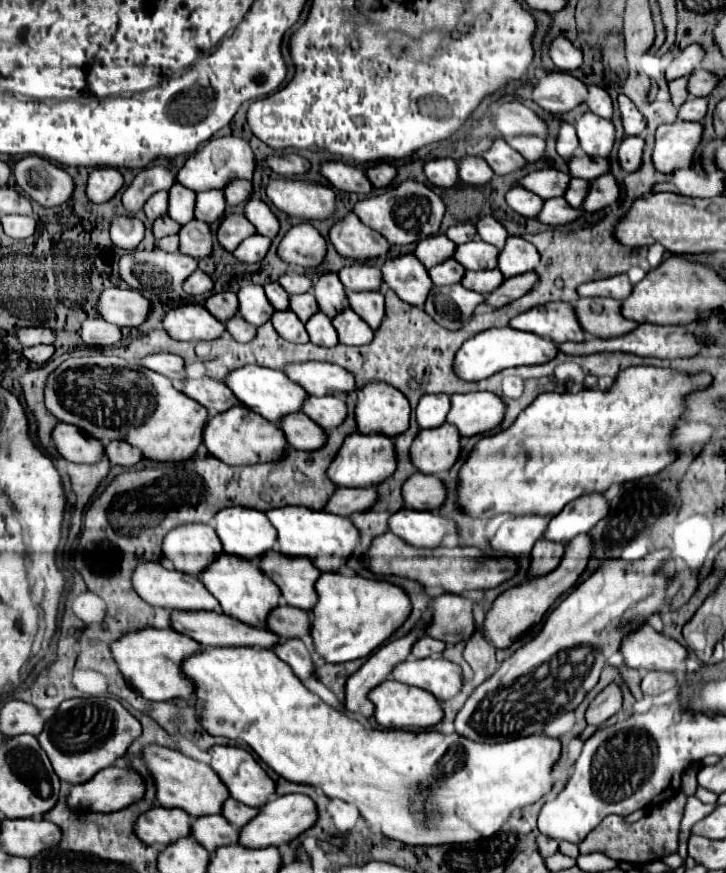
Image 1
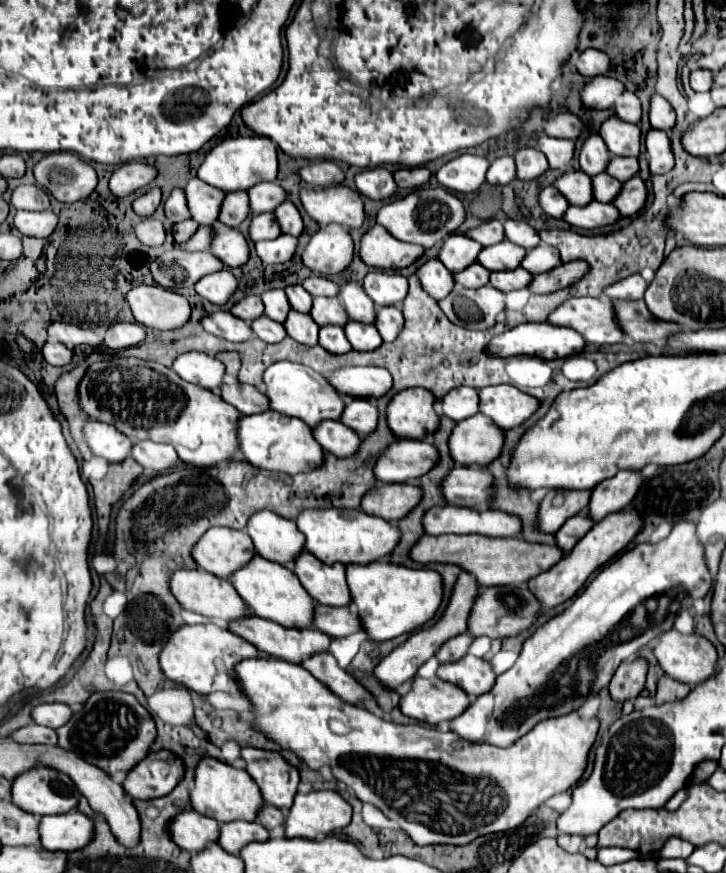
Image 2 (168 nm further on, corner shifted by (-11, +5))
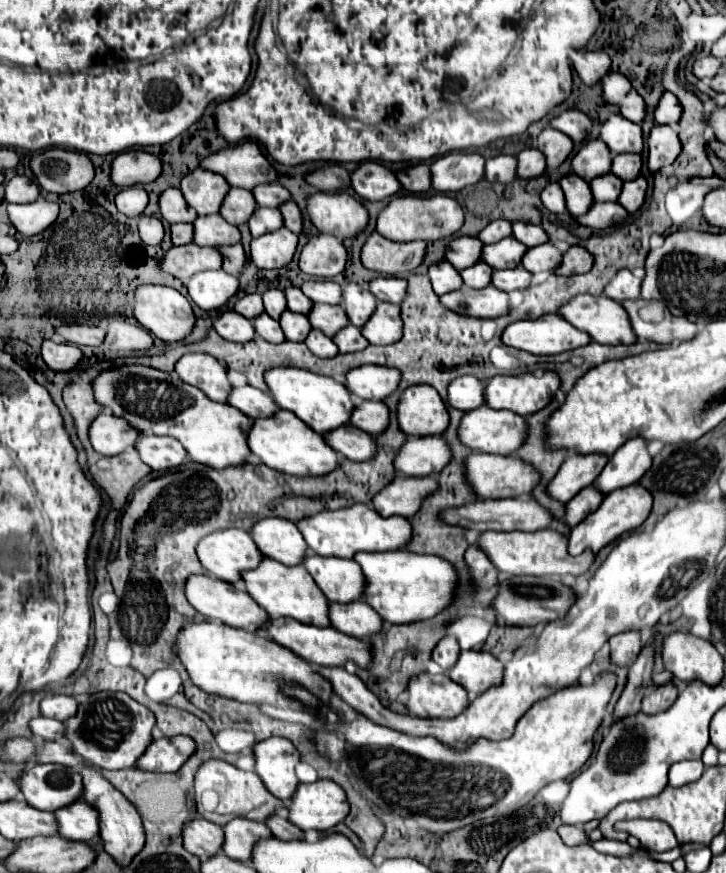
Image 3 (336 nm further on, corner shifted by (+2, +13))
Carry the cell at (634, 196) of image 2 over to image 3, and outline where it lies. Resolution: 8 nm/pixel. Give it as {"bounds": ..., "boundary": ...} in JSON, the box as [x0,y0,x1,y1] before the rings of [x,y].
{"bounds":[617,176,647,212],"boundary":[[[643,176],[629,180],[623,184],[623,190],[617,198],[617,202],[627,210],[627,212],[637,212],[645,200],[645,192],[647,192],[647,180]]]}

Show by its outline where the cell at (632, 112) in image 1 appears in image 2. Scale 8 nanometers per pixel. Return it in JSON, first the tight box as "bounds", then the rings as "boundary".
{"bounds":[650,96,674,130],"boundary":[[[652,96],[652,104],[650,104],[650,124],[652,128],[658,130],[672,130],[674,128],[674,108],[670,106],[670,102],[666,102],[666,98],[662,96]]]}

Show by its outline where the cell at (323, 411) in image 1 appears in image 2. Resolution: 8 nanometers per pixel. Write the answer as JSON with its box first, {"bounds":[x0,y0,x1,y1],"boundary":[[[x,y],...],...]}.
{"bounds":[342,398,378,436],"boundary":[[[346,398],[346,410],[342,414],[342,424],[352,428],[358,436],[366,436],[378,426],[378,408],[374,400],[366,398]]]}

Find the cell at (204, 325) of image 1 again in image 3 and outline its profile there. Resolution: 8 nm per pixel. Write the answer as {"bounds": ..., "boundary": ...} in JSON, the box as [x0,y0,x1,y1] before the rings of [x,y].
{"bounds":[213,310,255,342],"boundary":[[[227,310],[223,312],[215,322],[213,322],[213,328],[219,336],[223,336],[225,340],[233,340],[233,342],[247,342],[249,338],[253,338],[255,330],[253,330],[253,324],[251,320],[243,318],[241,314],[233,312],[233,310]]]}

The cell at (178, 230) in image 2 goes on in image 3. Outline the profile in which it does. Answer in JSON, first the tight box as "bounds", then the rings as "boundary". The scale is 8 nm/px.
{"bounds":[171,222,193,246],"boundary":[[[187,222],[171,224],[171,240],[175,246],[189,244],[193,240],[193,224],[187,224]]]}

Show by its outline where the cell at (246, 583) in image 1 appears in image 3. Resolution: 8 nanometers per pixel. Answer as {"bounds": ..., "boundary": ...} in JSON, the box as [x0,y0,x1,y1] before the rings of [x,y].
{"bounds":[241,558,329,626],"boundary":[[[263,558],[261,564],[253,570],[241,572],[241,580],[245,584],[245,592],[269,614],[269,618],[295,618],[303,624],[315,624],[315,626],[329,626],[327,620],[327,606],[329,600],[321,594],[313,578],[309,578],[309,572],[299,566],[285,566],[273,558]]]}

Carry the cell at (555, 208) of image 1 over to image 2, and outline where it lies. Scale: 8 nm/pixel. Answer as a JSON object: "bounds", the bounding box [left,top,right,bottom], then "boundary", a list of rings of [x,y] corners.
{"bounds":[564,200,620,230],"boundary":[[[594,200],[590,202],[590,206],[584,206],[584,208],[570,206],[564,214],[564,220],[576,228],[594,230],[594,228],[616,224],[620,220],[620,214],[614,204],[602,204]]]}

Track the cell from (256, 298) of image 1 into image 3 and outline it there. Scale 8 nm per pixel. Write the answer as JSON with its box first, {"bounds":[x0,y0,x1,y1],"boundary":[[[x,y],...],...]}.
{"bounds":[263,288,285,320],"boundary":[[[271,288],[271,290],[263,292],[263,304],[265,304],[265,312],[271,318],[279,320],[281,312],[285,310],[285,294],[281,290],[277,290],[277,288]]]}

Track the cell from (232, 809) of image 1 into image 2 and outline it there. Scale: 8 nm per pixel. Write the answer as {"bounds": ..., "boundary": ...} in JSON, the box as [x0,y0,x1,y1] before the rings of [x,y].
{"bounds":[258,804,284,830],"boundary":[[[268,804],[258,814],[258,822],[268,830],[274,830],[274,828],[282,826],[282,818],[284,818],[282,812],[278,808],[274,808],[274,806],[268,806]]]}

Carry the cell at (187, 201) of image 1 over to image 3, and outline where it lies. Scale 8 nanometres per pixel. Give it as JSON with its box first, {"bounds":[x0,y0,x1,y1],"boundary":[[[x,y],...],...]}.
{"bounds":[179,168,229,216],"boundary":[[[201,168],[189,172],[181,180],[179,188],[181,188],[187,204],[191,208],[195,208],[195,212],[199,216],[217,214],[225,194],[229,192],[229,184],[225,182],[225,178],[221,178],[219,174],[213,174],[209,170],[201,170]]]}

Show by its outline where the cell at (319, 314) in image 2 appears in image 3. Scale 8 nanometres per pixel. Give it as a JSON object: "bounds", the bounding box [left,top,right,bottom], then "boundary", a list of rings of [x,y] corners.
{"bounds":[307,304,349,336],"boundary":[[[313,304],[307,318],[309,318],[313,328],[319,328],[329,336],[333,336],[337,330],[341,330],[341,326],[347,326],[347,322],[349,322],[345,318],[345,310],[341,310],[339,304],[335,304],[335,306],[331,306],[331,304]]]}

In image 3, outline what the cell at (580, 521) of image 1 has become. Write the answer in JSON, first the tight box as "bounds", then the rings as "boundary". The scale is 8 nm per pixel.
{"bounds":[595,438,651,494],"boundary":[[[641,438],[627,440],[625,446],[609,458],[607,466],[601,470],[601,474],[595,480],[595,488],[601,494],[609,494],[615,488],[625,488],[635,484],[651,466],[651,456],[647,452],[647,444],[641,442]]]}

